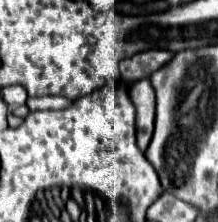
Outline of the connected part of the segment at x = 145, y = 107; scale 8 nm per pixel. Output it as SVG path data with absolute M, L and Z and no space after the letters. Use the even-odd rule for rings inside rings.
M139 80L131 86L129 96L137 110L137 146L145 152L151 136L153 136L153 120L155 120L155 90L151 82Z

